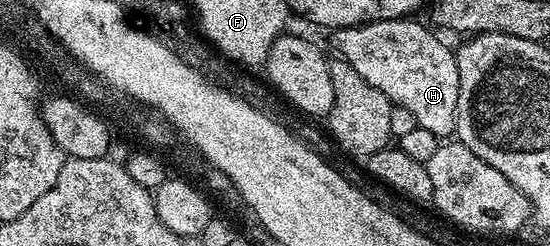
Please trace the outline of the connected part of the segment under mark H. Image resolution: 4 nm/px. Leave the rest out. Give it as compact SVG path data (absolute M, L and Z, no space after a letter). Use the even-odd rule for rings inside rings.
M409 17L364 22L360 26L343 26L335 29L334 46L337 53L372 88L380 88L395 106L408 108L416 116L419 126L428 128L439 140L455 133L460 72L456 68L456 54L449 50L429 25L410 22Z

